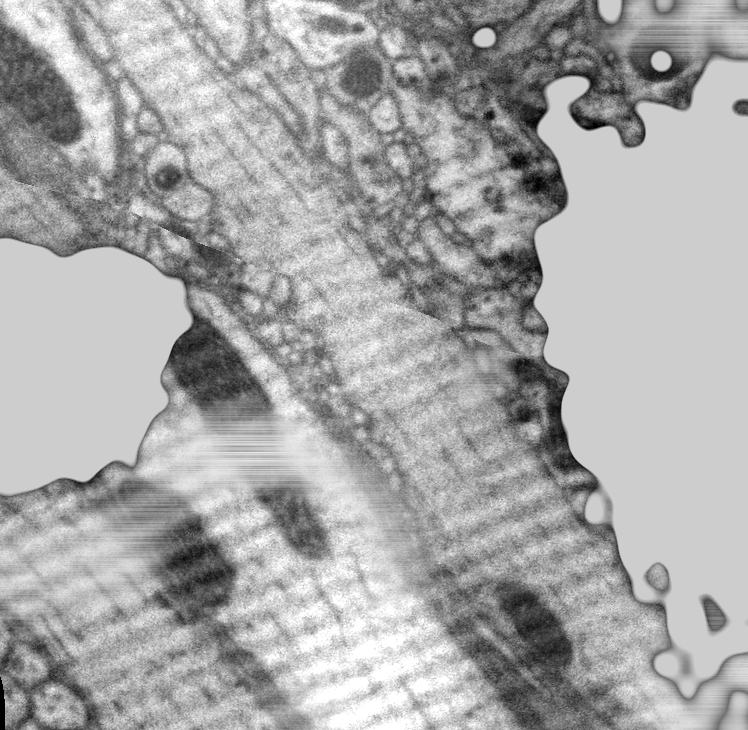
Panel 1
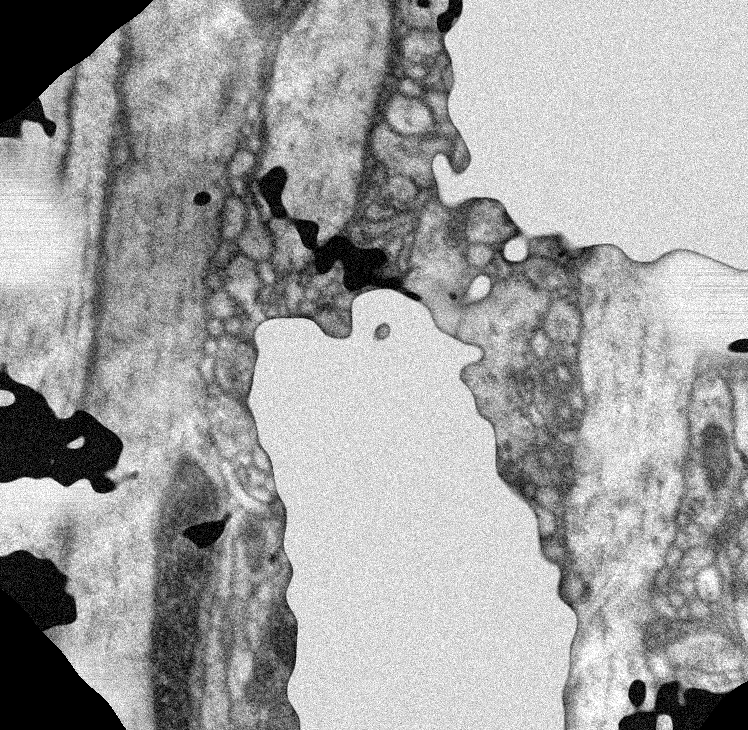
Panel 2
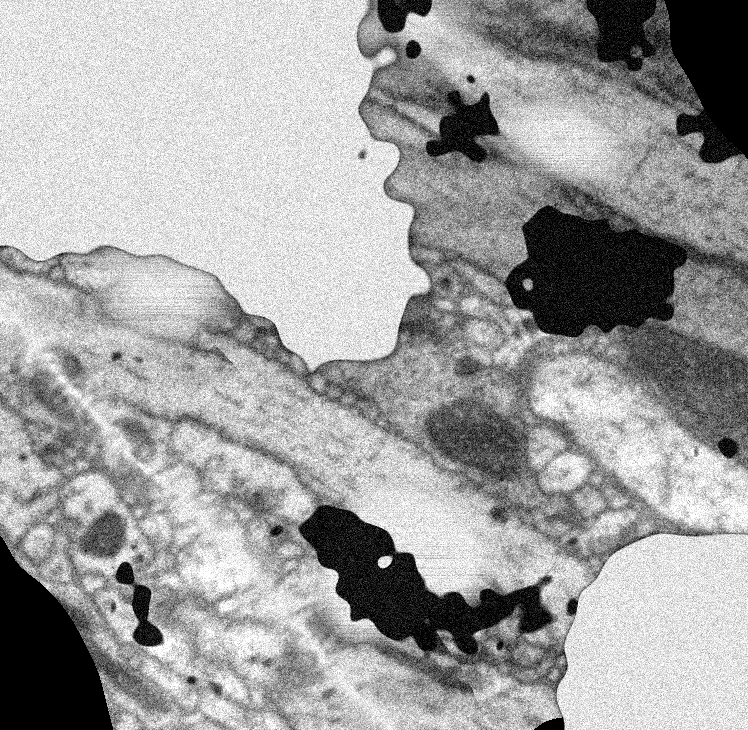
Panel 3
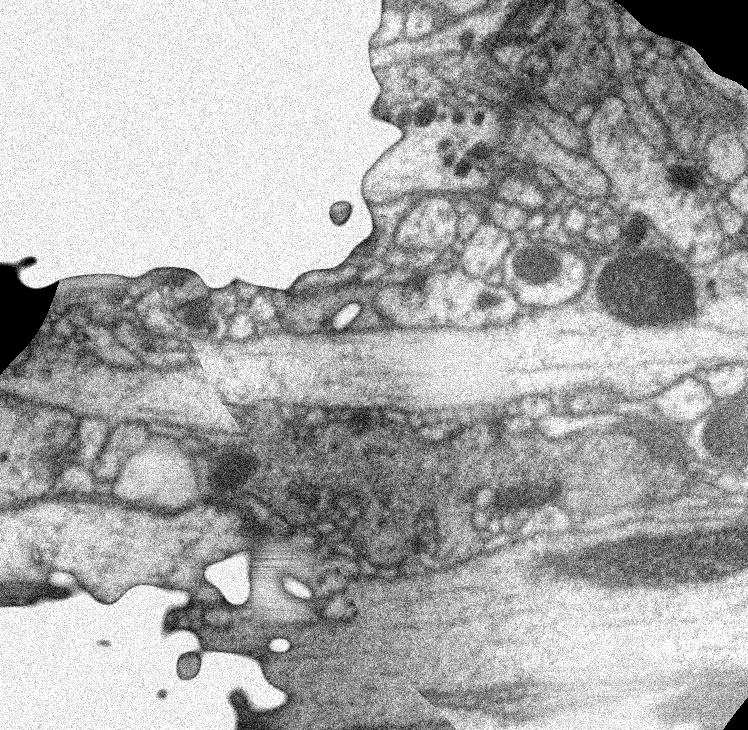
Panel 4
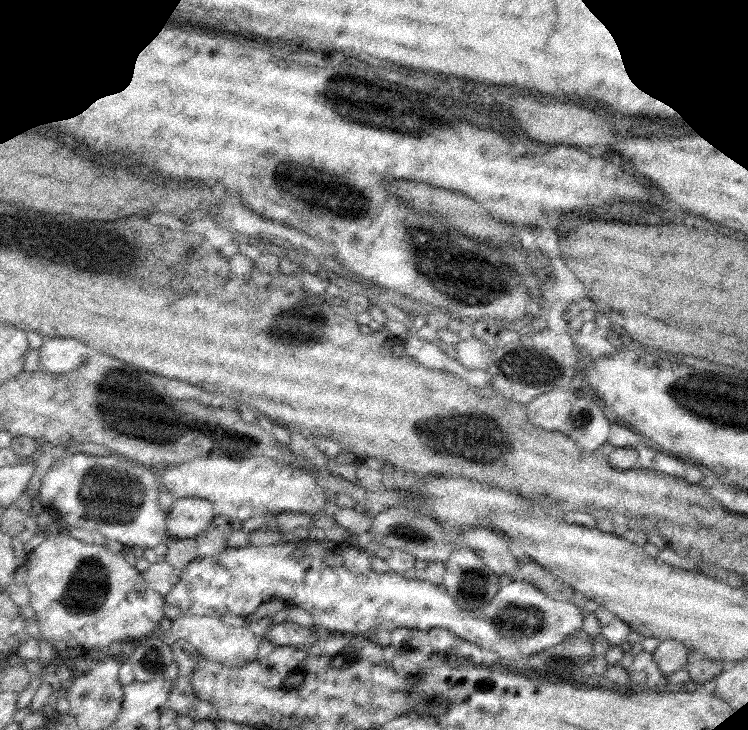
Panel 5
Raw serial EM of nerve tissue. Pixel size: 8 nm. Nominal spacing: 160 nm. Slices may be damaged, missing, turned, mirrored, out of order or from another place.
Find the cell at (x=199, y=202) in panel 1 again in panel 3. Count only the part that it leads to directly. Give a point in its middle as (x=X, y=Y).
(x=542, y=442)

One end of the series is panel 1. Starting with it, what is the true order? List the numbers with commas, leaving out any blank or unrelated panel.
1, 5, 3, 4, 2

